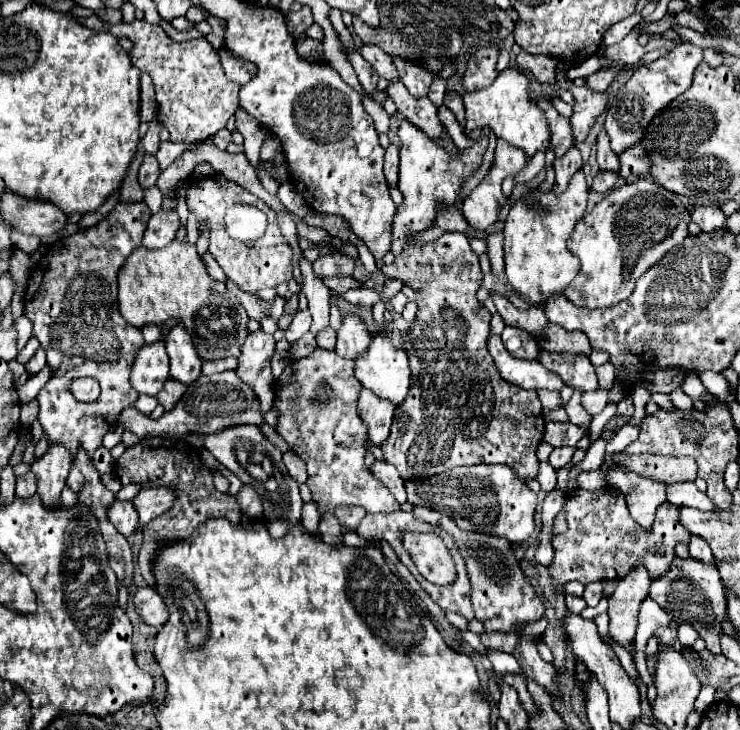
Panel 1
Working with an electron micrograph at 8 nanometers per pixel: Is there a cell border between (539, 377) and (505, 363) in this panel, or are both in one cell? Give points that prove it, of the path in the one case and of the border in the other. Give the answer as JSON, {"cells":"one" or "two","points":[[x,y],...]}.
{"cells":"one","points":[[523,370]]}

